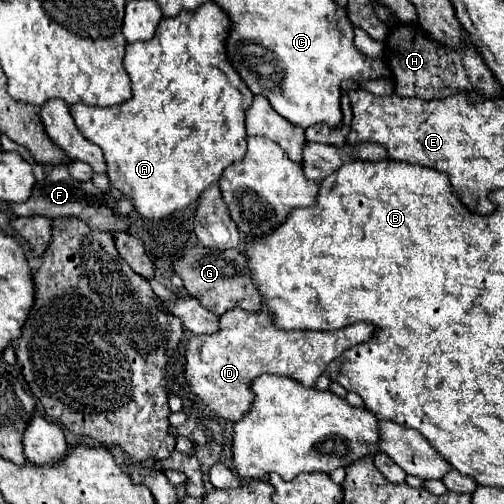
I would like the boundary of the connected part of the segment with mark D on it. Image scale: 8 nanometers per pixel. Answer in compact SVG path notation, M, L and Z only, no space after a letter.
M239 308L219 316L219 328L213 336L193 334L185 346L185 380L193 394L217 416L237 422L251 406L249 384L259 374L277 374L295 378L303 386L313 386L325 366L343 354L343 350L369 340L373 326L357 322L331 332L313 330L279 330L267 312L245 312Z

